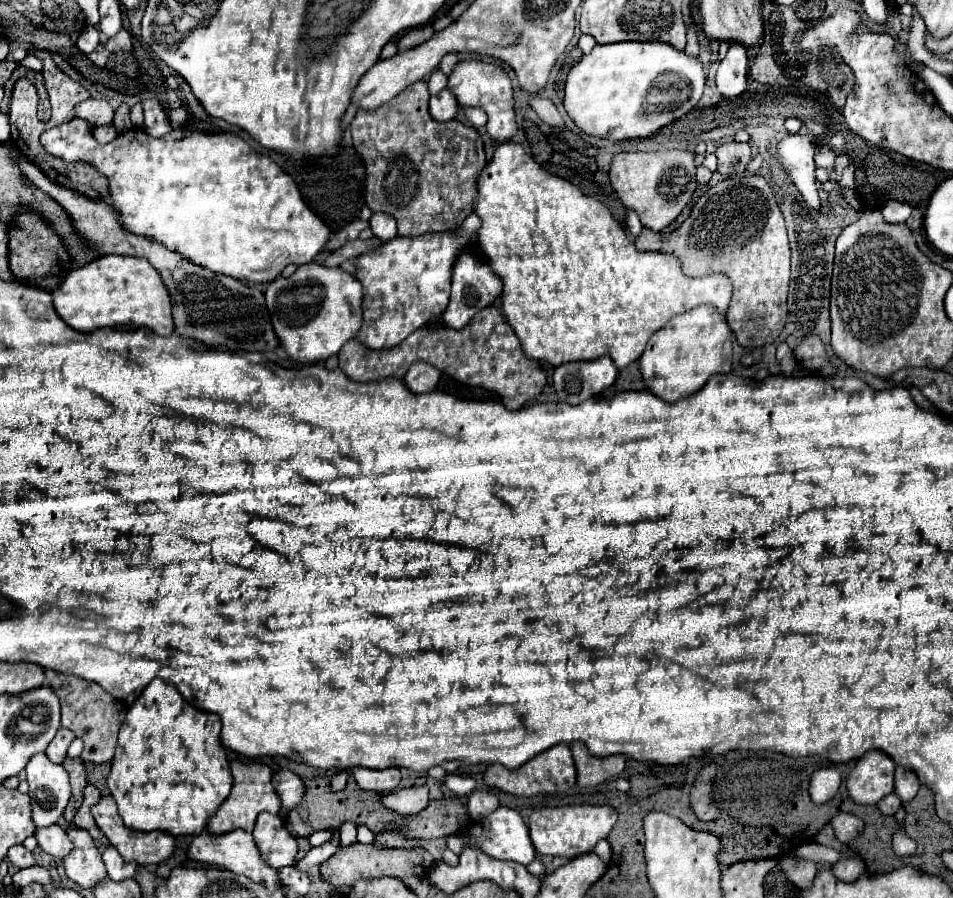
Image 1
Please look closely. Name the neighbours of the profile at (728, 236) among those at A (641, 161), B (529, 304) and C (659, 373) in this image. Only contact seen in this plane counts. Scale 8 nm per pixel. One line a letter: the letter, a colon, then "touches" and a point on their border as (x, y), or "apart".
A: touches (652, 230)
B: touches (685, 273)
C: touches (730, 327)

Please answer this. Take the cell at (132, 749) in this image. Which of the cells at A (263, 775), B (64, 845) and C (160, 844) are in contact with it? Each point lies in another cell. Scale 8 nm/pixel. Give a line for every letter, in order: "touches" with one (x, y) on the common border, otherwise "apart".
A: touches (227, 795)
B: apart
C: touches (135, 829)

